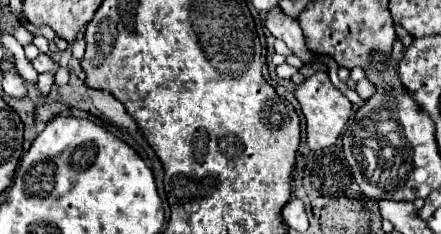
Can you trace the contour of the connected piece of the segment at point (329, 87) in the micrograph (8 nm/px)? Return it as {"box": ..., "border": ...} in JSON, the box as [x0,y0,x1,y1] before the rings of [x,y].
{"box":[294,72,352,150],"border":[[[316,72],[314,76],[306,78],[296,88],[294,96],[300,102],[302,114],[306,118],[306,132],[308,132],[310,150],[322,150],[322,148],[334,146],[338,136],[342,134],[342,128],[346,126],[346,122],[350,118],[350,112],[352,112],[350,100],[338,88],[334,88],[334,84],[330,82],[328,74],[324,74],[324,72]]]}

